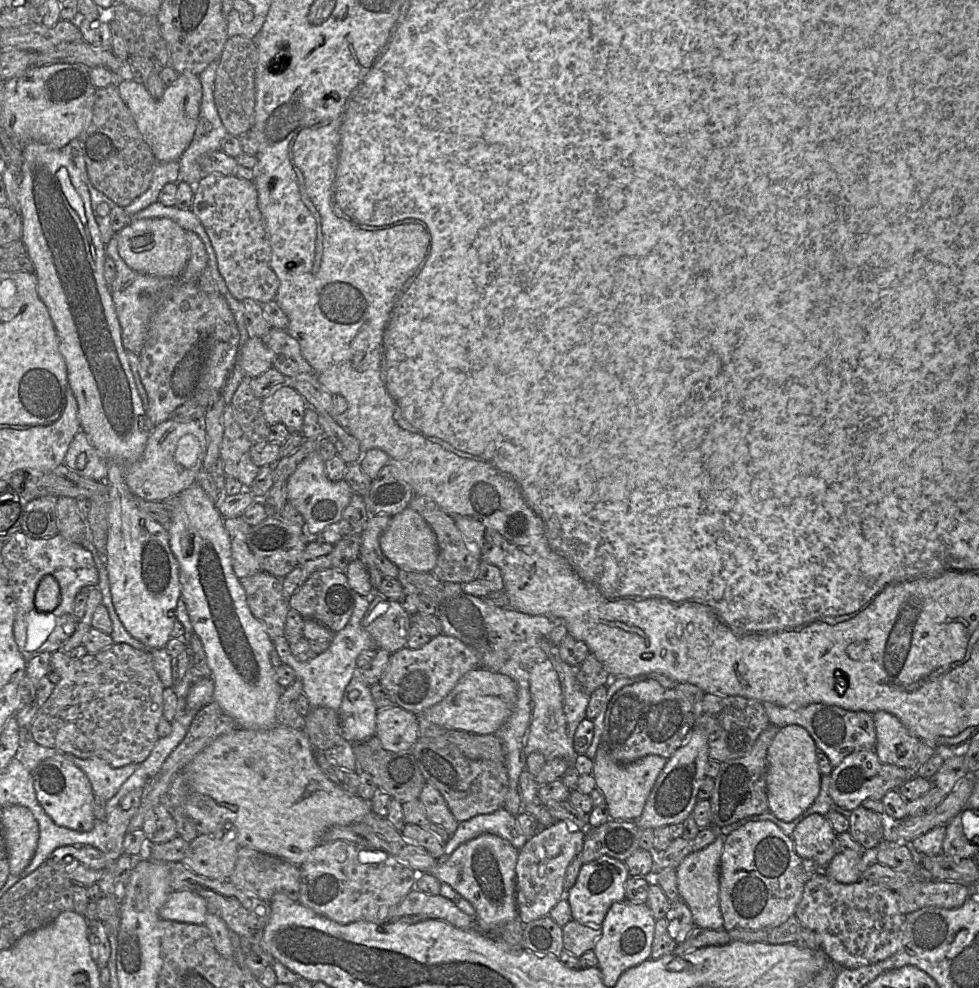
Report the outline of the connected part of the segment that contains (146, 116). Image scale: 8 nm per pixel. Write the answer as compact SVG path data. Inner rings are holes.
M190 72L179 74L178 79L165 88L160 99L154 99L143 84L134 80L117 80L117 87L155 159L160 162L179 160L192 142L198 124L202 100L199 75Z

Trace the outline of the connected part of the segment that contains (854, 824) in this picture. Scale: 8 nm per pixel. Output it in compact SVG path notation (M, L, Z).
M862 805L852 810L848 819L851 836L865 850L876 848L883 839L886 819Z

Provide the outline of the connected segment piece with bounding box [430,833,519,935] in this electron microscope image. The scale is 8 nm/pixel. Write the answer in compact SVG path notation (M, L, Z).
M484 833L461 844L450 856L438 860L437 866L430 872L441 884L447 884L467 900L476 912L476 927L483 934L492 935L499 927L517 919L515 899L515 868L519 850L507 840L494 834Z

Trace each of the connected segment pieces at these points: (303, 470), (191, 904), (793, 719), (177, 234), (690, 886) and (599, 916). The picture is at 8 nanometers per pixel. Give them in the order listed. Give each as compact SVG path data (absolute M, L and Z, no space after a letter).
M317 451L311 452L287 479L287 501L303 516L307 537L315 538L330 524L342 519L343 511L354 494L344 480L331 481L325 471L325 461Z
M188 889L171 891L159 910L162 920L196 925L205 923L206 914L206 900Z
M771 702L762 703L771 724L777 727L797 724L806 729L817 749L828 756L833 767L836 767L849 754L875 748L876 732L871 713L849 711L839 706L822 703L802 707L780 706Z
M169 218L133 220L116 234L116 238L121 258L131 269L144 274L178 277L191 255L187 231Z
M719 836L705 848L692 851L676 868L677 886L681 900L689 907L697 927L721 930L723 918L719 907L720 860L726 836Z
M601 856L583 864L575 884L566 891L564 897L569 903L572 920L588 926L601 927L612 904L625 900L625 883L629 877L625 862L609 856Z

